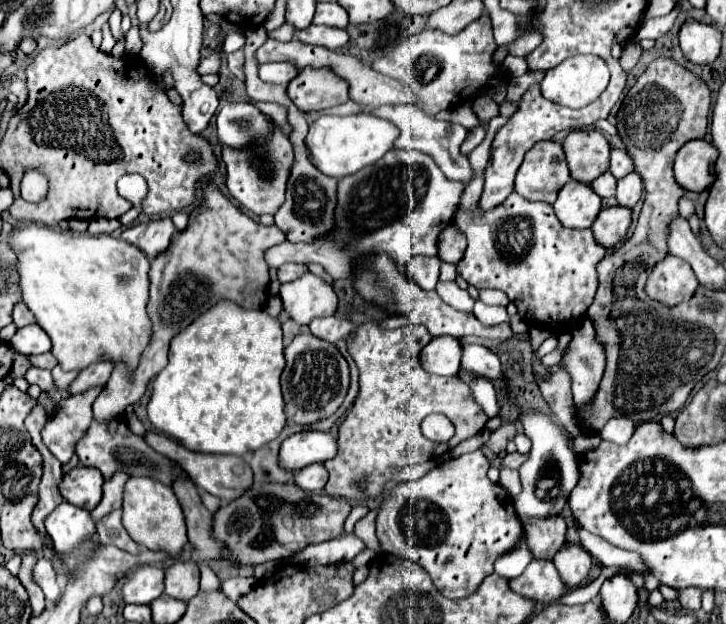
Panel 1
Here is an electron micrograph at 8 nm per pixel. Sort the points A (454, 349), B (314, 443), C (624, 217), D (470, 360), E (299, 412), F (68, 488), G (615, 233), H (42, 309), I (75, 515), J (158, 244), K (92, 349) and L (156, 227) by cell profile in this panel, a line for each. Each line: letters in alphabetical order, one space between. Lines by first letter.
A
B
C G
D
E
F
H K
I
J L

